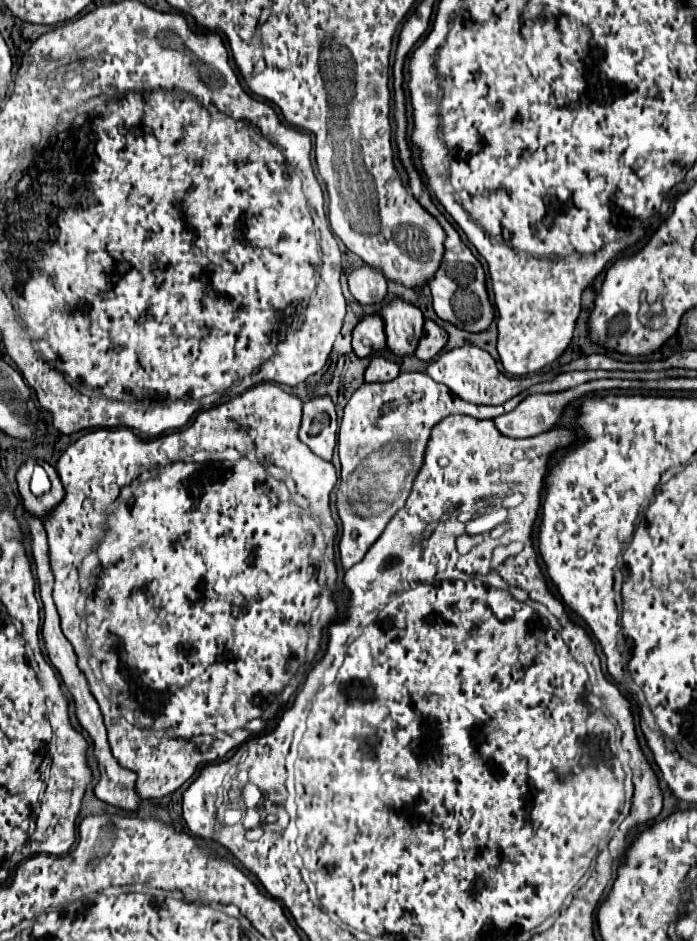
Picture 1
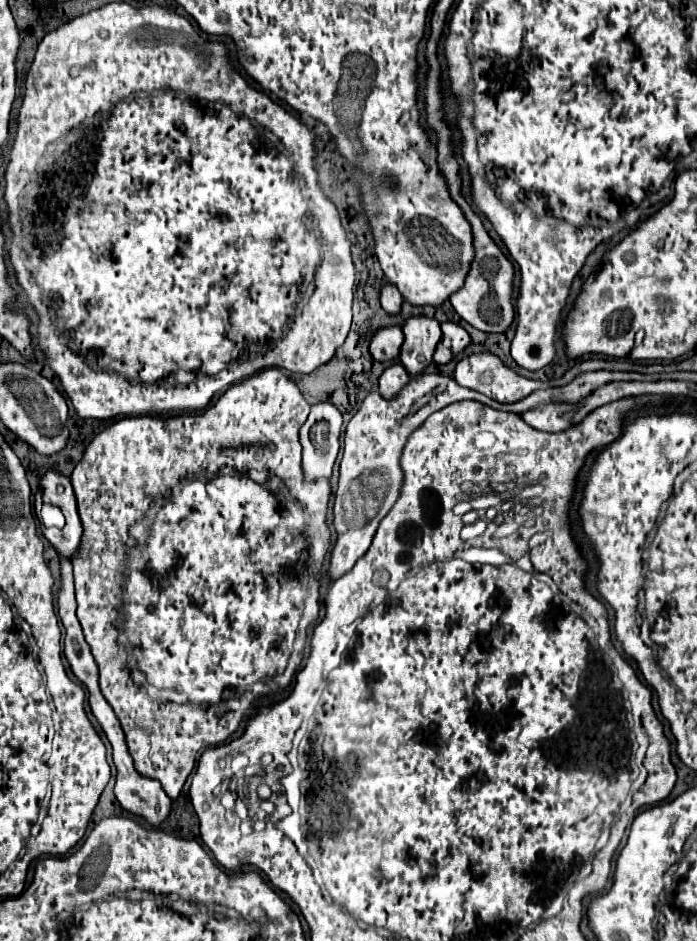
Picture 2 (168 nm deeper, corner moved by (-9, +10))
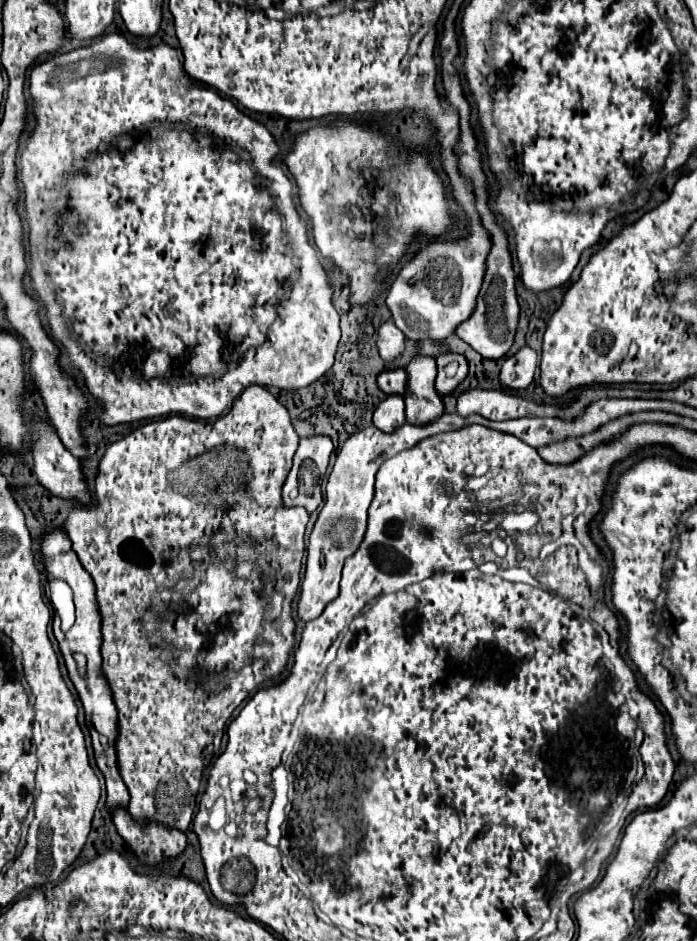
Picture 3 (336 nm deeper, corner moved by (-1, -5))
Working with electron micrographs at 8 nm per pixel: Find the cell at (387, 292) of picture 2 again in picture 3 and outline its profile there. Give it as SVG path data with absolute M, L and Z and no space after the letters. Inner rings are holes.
M389 320L389 322L381 324L381 328L379 328L377 346L379 346L381 358L383 358L385 362L393 362L395 358L399 358L399 356L403 354L405 336L403 336L403 332Z

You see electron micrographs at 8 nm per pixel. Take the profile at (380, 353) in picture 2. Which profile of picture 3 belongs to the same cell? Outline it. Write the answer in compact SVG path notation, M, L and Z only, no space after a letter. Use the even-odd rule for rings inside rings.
M387 370L387 372L381 372L379 378L377 378L377 384L389 396L391 394L403 396L405 394L405 384L407 384L407 372L405 370Z

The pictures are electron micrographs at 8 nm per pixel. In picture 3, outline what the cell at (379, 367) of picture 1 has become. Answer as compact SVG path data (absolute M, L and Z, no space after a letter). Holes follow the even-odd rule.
M389 396L387 400L383 400L373 414L373 424L381 432L393 432L401 424L405 424L405 402L403 402L403 398L401 396Z

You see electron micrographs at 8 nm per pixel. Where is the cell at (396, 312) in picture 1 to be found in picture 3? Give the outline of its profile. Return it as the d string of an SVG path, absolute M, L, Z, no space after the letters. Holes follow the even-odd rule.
M415 356L407 366L409 382L405 392L405 412L409 424L431 424L445 412L443 400L435 390L437 366L433 358Z

